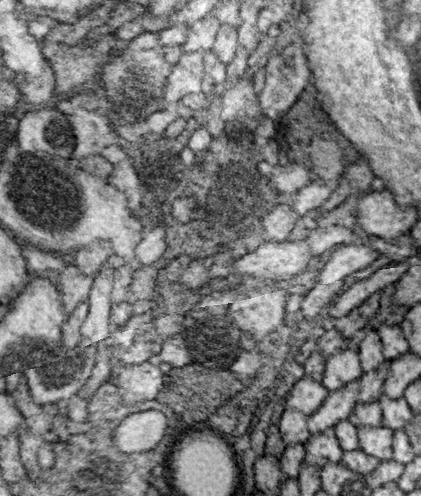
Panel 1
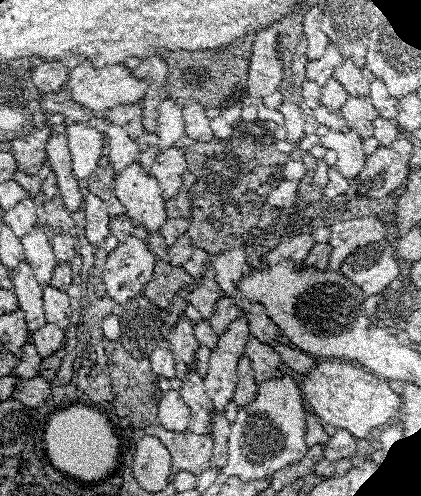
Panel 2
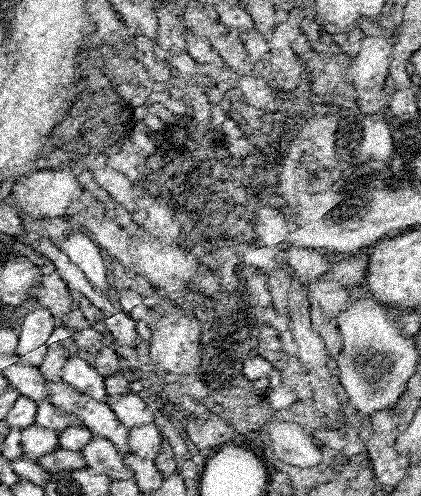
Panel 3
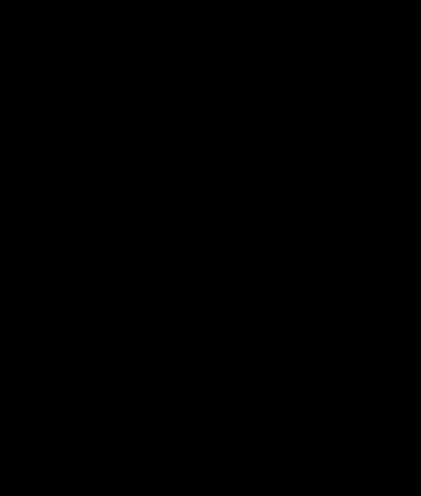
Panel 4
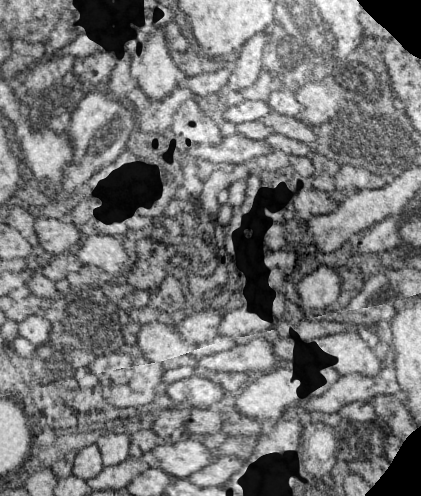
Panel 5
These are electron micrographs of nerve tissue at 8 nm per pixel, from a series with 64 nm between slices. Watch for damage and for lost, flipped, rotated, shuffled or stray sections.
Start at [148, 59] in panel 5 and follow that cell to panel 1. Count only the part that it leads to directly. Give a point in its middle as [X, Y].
[11, 33]

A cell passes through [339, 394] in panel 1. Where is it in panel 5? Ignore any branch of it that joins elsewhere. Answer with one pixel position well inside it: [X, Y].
[119, 477]

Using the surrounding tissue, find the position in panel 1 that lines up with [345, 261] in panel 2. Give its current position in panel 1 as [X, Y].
[71, 152]

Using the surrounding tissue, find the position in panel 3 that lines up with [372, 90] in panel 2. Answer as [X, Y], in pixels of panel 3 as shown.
[218, 10]

